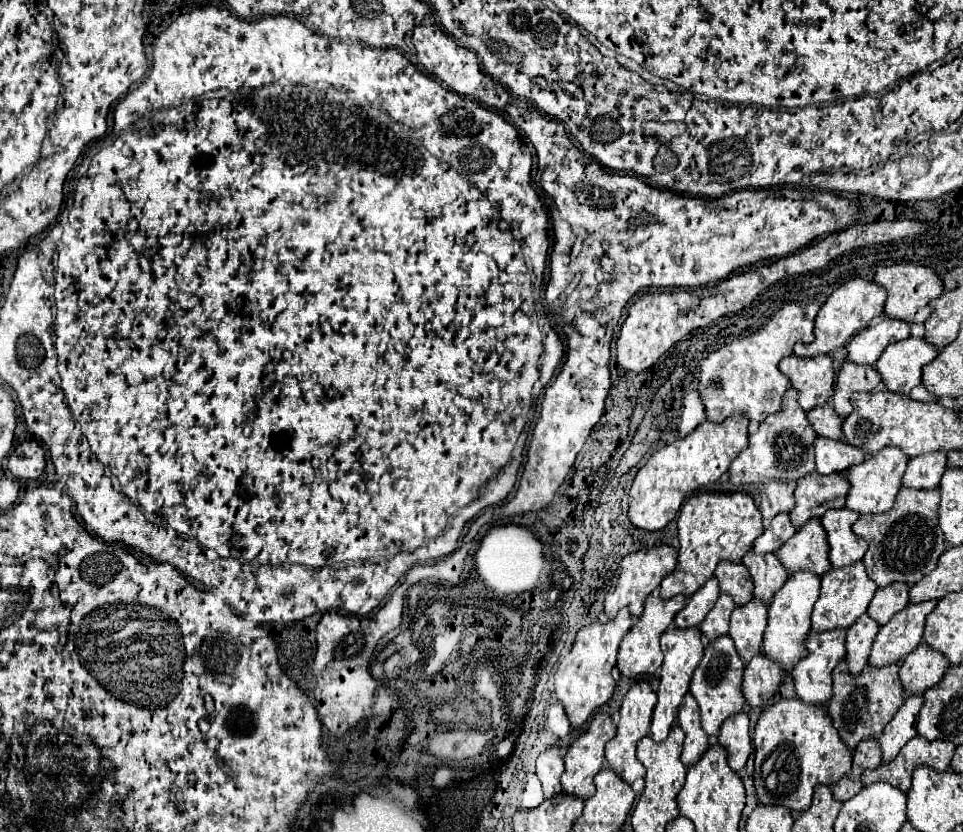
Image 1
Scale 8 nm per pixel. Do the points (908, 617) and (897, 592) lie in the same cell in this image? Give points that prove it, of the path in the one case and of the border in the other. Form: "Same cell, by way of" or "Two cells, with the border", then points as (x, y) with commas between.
Two cells, with the border (880, 626), (884, 626), (897, 612), (900, 612), (901, 610), (903, 610), (903, 608), (906, 608), (907, 604), (910, 603)

